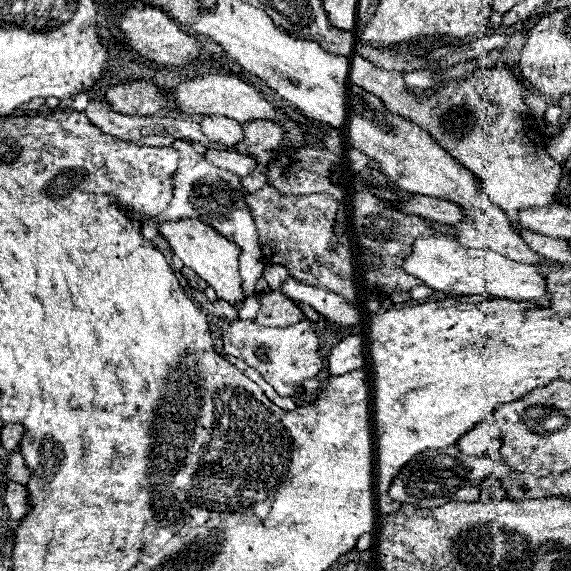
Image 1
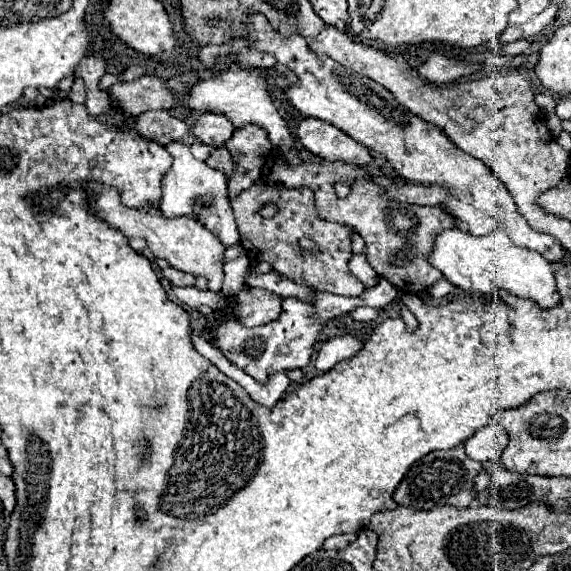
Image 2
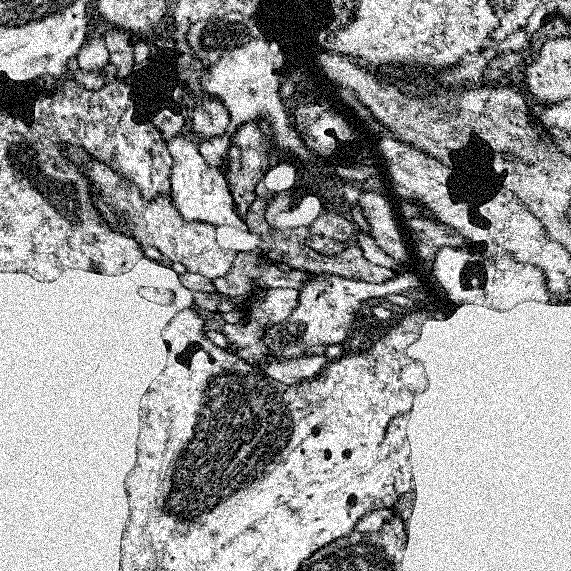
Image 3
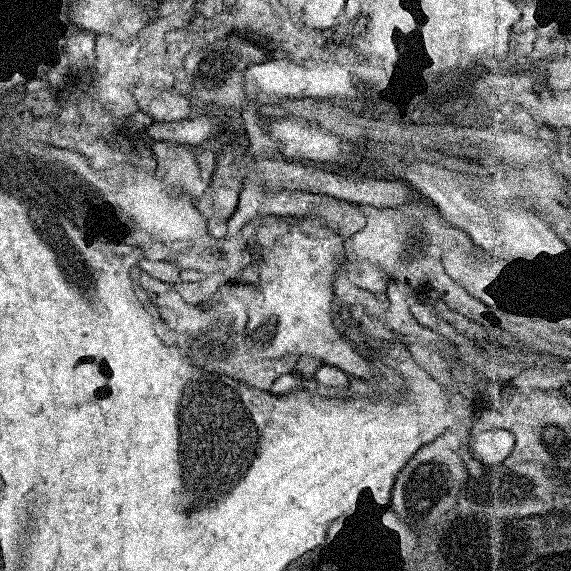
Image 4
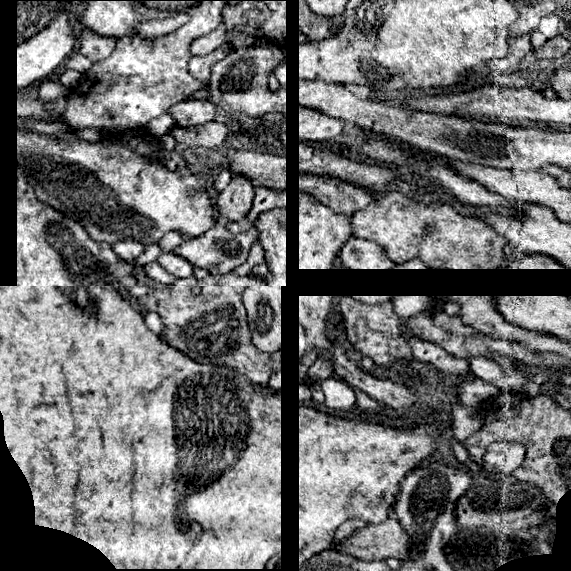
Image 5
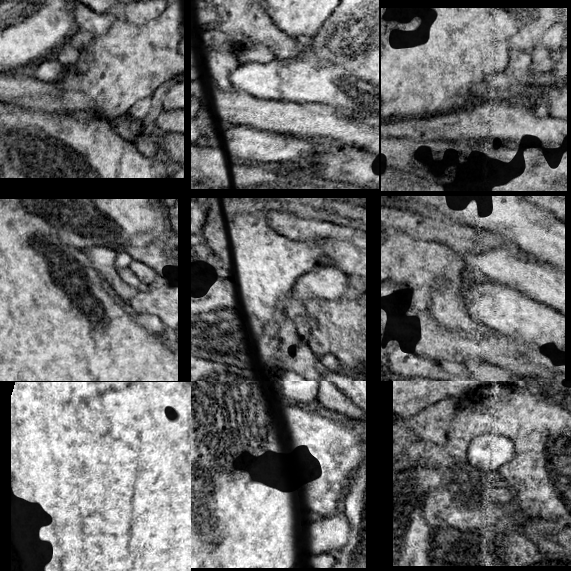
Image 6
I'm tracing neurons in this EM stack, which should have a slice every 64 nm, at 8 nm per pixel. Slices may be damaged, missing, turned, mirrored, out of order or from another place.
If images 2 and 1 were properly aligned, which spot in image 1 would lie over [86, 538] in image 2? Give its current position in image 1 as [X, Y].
[97, 539]

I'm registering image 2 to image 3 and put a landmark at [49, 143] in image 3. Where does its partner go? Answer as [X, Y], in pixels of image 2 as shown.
[31, 152]

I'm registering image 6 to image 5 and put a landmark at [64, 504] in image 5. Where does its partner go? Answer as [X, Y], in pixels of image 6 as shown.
[92, 514]

